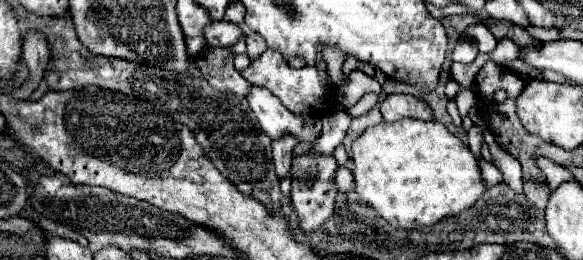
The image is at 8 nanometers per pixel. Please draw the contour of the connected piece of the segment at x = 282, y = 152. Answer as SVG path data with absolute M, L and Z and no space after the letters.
M289 134L281 136L279 140L273 140L271 150L273 150L273 164L275 164L275 172L279 178L291 176L291 158L293 158L293 148L297 146L297 140Z

